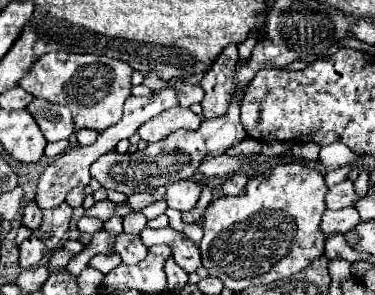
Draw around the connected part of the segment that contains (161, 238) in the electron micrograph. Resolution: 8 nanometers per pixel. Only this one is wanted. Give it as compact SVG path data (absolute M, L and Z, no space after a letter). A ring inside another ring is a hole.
M170 226L160 228L160 230L144 228L140 238L142 238L142 242L146 246L152 246L152 244L168 244L168 246L172 246L172 256L178 262L178 266L182 266L186 272L196 272L198 270L198 266L200 266L200 250L184 232L178 232L178 230L170 228Z

